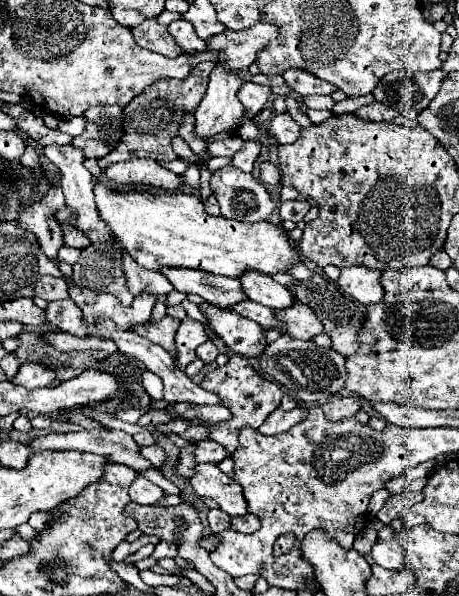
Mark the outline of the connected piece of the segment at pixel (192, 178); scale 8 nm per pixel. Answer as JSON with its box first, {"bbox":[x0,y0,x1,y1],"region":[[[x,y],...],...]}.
{"bbox":[183,161,201,189],"region":[[[186,161],[189,166],[186,170],[186,172],[183,175],[183,180],[190,184],[195,189],[201,189],[200,184],[200,171],[195,163],[190,163]]]}

